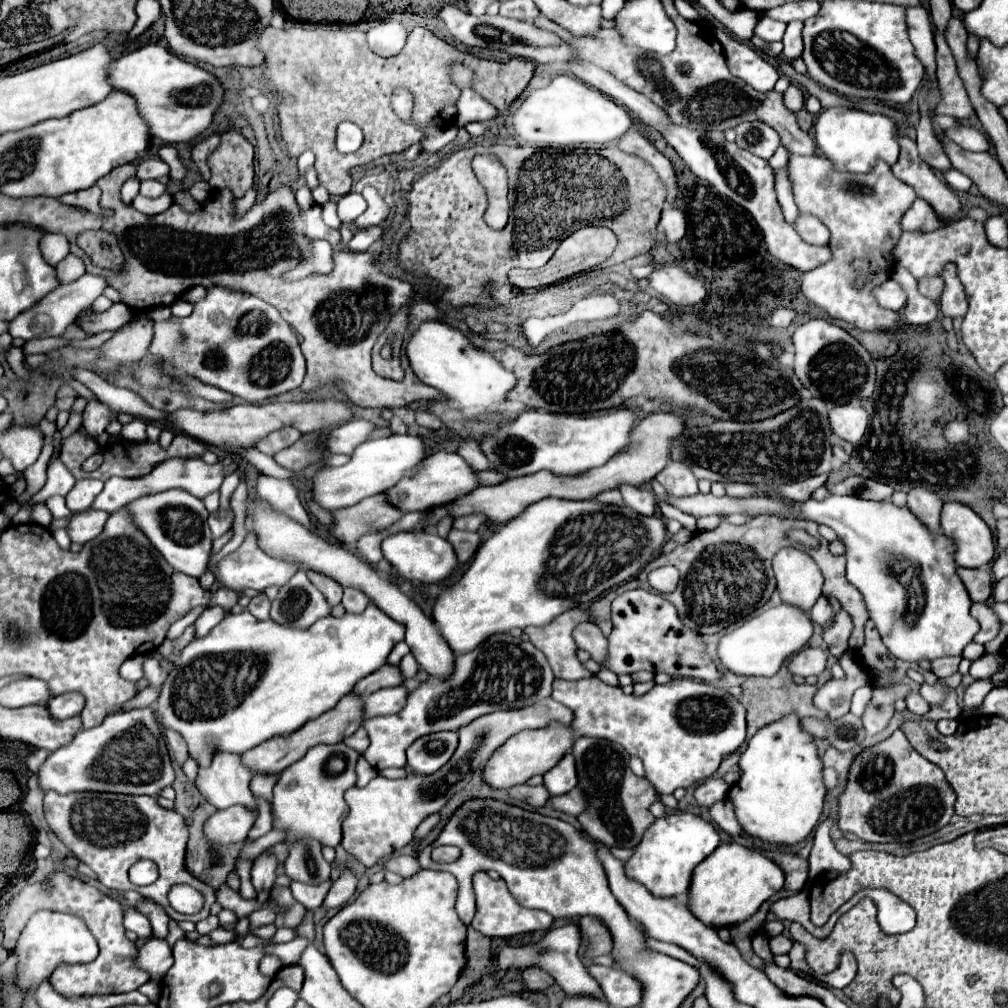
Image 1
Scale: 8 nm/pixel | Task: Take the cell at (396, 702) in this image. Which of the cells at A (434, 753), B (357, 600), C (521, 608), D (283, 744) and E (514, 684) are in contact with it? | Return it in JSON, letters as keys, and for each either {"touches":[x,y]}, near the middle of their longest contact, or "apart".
{"A":"apart","B":"apart","C":"apart","D":{"touches":[361,710]},"E":{"touches":[389,714]}}

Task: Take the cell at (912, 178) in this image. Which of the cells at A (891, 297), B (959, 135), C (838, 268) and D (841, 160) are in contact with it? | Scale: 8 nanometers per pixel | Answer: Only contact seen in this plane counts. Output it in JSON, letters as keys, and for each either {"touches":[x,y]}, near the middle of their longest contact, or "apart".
{"A":"apart","B":"apart","C":{"touches":[904,181]},"D":{"touches":[898,151]}}

